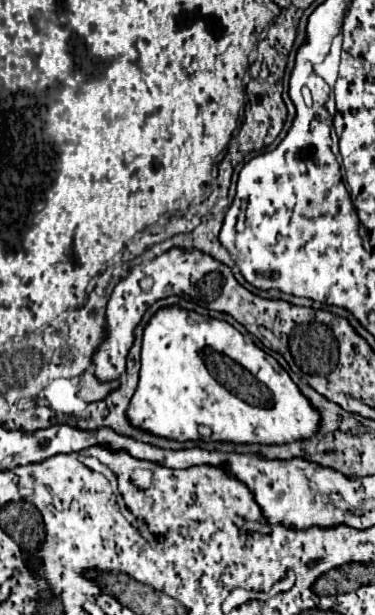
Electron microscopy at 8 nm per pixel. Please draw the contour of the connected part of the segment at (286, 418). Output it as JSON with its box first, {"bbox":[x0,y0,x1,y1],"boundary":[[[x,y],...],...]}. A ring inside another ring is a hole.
{"bbox":[126,305,317,445],"boundary":[[[179,305],[161,307],[145,325],[141,377],[126,413],[135,427],[177,441],[199,439],[199,425],[207,425],[211,429],[211,439],[215,441],[263,445],[307,439],[313,431],[317,431],[317,411],[309,407],[309,401],[301,395],[289,373],[269,353],[259,349],[227,321],[199,315],[197,311],[187,311]],[[205,347],[225,353],[251,371],[251,375],[271,391],[273,405],[249,405],[217,383],[203,365],[201,349]]]}

